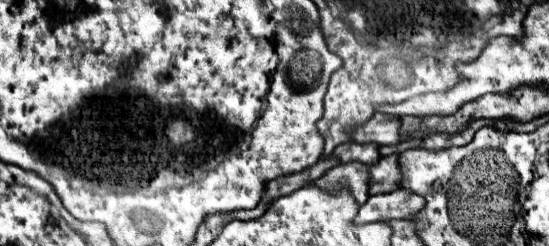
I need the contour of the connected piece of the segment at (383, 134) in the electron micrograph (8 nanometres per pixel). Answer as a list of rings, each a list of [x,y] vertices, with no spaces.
[[[376,112],[366,124],[354,130],[356,142],[376,142],[376,144],[396,144],[400,142],[400,118]]]

